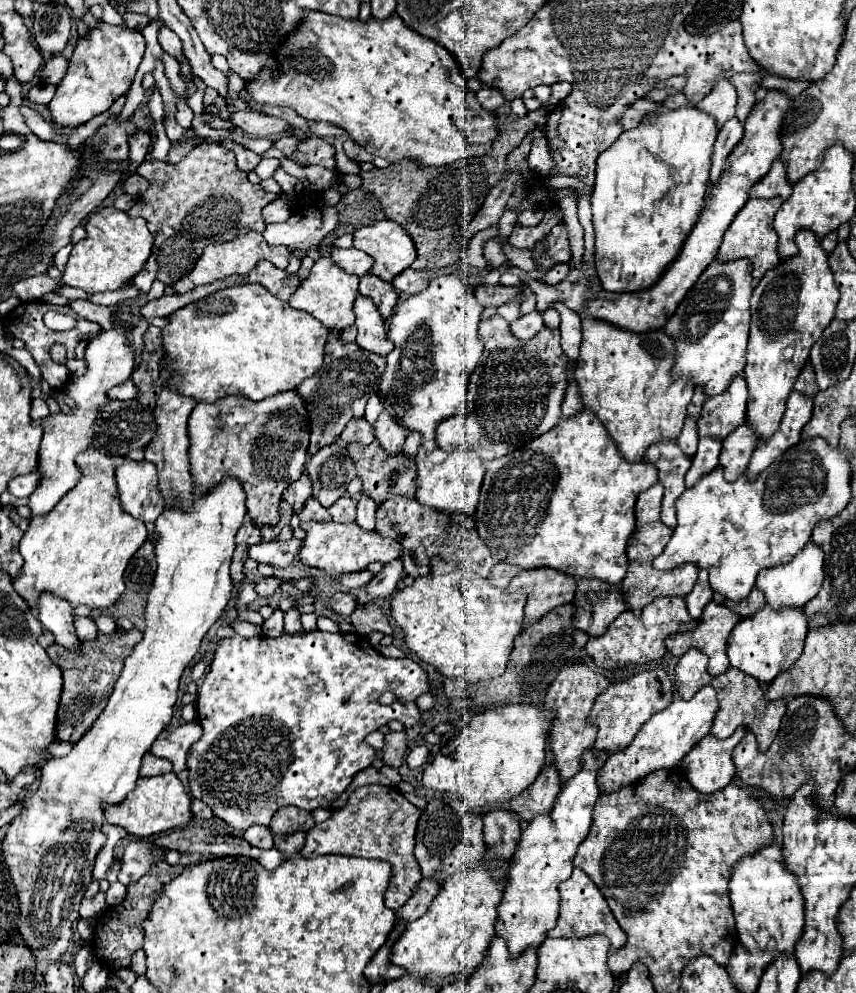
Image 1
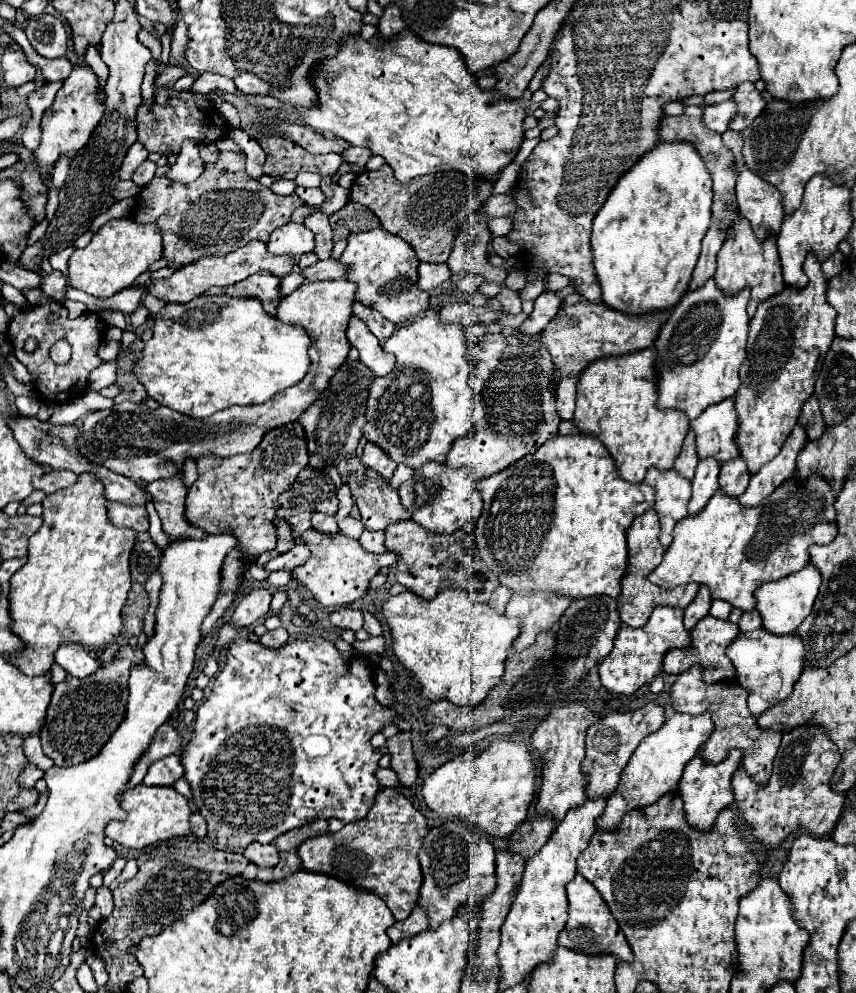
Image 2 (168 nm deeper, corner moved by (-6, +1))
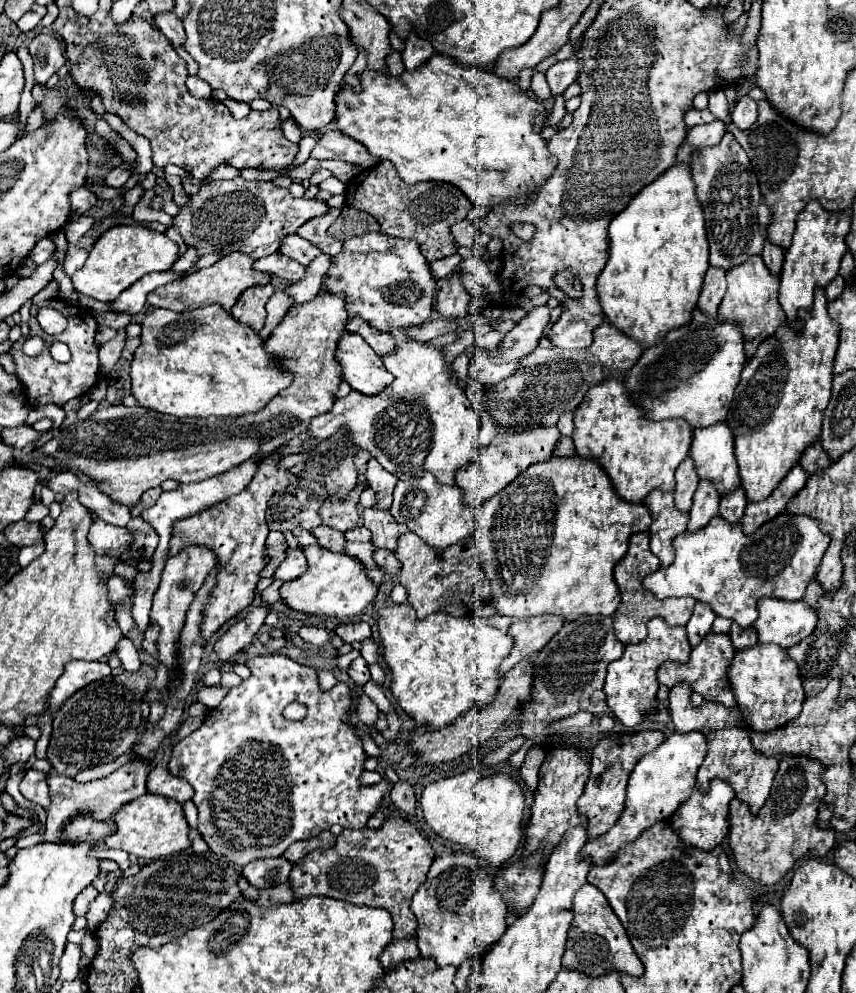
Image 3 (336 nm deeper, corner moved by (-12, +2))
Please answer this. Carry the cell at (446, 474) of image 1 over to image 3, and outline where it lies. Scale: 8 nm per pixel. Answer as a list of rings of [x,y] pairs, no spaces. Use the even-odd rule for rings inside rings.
[[[430,472],[420,480],[404,480],[396,484],[390,514],[396,522],[406,524],[410,532],[420,536],[434,550],[446,550],[474,532],[474,510],[462,504],[462,490],[458,486],[446,488],[444,484],[438,484]]]

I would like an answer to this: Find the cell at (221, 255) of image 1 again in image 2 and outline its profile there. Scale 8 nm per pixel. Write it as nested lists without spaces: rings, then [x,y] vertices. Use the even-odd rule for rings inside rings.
[[[250,241],[248,245],[224,255],[224,257],[216,257],[216,255],[206,255],[206,257],[200,257],[196,259],[194,263],[186,265],[184,269],[178,269],[174,271],[172,277],[168,279],[160,279],[160,281],[152,281],[148,285],[148,291],[156,297],[160,297],[164,303],[188,303],[192,301],[194,297],[198,297],[200,293],[204,293],[206,289],[214,287],[214,285],[220,285],[220,287],[226,287],[226,285],[232,285],[232,283],[238,283],[250,275],[254,275],[256,271],[272,271],[272,275],[276,277],[284,277],[288,275],[290,271],[294,269],[294,257],[290,255],[272,255],[266,247],[264,241]]]

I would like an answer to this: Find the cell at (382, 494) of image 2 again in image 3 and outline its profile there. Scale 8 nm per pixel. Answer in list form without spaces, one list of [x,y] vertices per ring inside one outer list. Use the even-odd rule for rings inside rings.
[[[366,508],[362,512],[364,526],[372,532],[372,544],[374,548],[384,548],[394,552],[396,550],[396,540],[406,534],[404,524],[394,524],[390,512],[378,512],[376,508]]]

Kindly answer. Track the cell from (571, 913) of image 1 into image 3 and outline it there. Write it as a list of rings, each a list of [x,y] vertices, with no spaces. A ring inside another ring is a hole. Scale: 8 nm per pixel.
[[[584,884],[578,894],[574,896],[574,920],[572,928],[568,932],[566,952],[562,956],[562,968],[566,970],[578,970],[586,976],[604,976],[612,970],[630,974],[630,976],[642,976],[644,966],[640,958],[636,956],[626,930],[622,928],[620,920],[614,916],[608,900],[594,888],[592,884]]]

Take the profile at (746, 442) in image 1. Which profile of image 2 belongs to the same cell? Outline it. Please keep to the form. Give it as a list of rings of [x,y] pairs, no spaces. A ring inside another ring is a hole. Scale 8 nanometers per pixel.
[[[738,455],[736,459],[730,459],[722,465],[720,469],[720,489],[724,489],[724,493],[740,497],[740,493],[744,493],[744,489],[748,487],[750,481],[750,473],[746,467],[746,461],[742,455]]]

